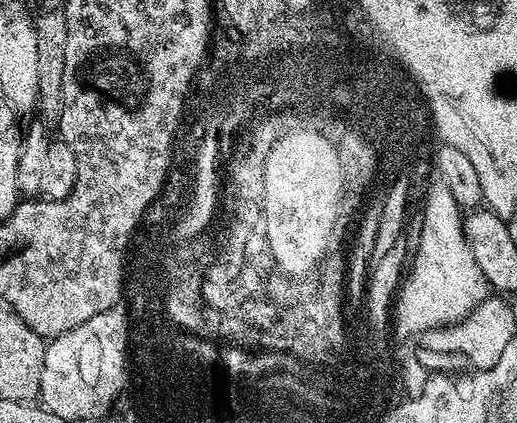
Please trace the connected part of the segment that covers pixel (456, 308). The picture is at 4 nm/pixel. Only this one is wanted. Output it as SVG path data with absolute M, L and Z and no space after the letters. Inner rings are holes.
M443 183L432 186L426 197L426 210L422 213L422 234L418 237L418 254L414 257L414 266L411 269L409 266L396 293L397 312L399 309L403 319L411 326L421 323L425 327L438 321L447 325L450 321L461 321L468 307L474 308L487 300L488 286L480 267L476 267L476 259L472 259L472 251L462 230L463 220L463 210L448 187Z

